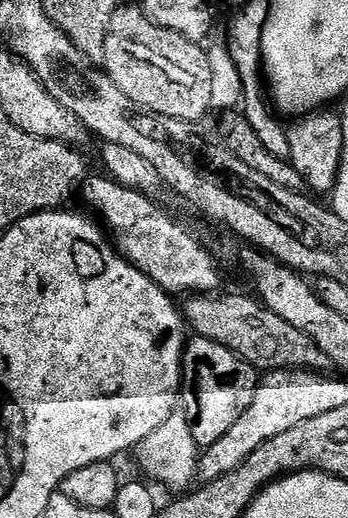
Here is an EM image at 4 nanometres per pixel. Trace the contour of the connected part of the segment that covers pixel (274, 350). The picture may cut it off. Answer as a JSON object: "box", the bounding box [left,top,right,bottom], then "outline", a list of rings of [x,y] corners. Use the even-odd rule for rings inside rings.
{"box":[185,293,332,373],"outline":[[[199,293],[185,303],[186,322],[195,329],[200,339],[212,339],[237,353],[256,371],[266,373],[275,370],[326,372],[332,366],[329,357],[317,349],[317,345],[301,329],[293,329],[289,321],[277,317],[258,298],[247,295],[223,295],[208,297]]]}

